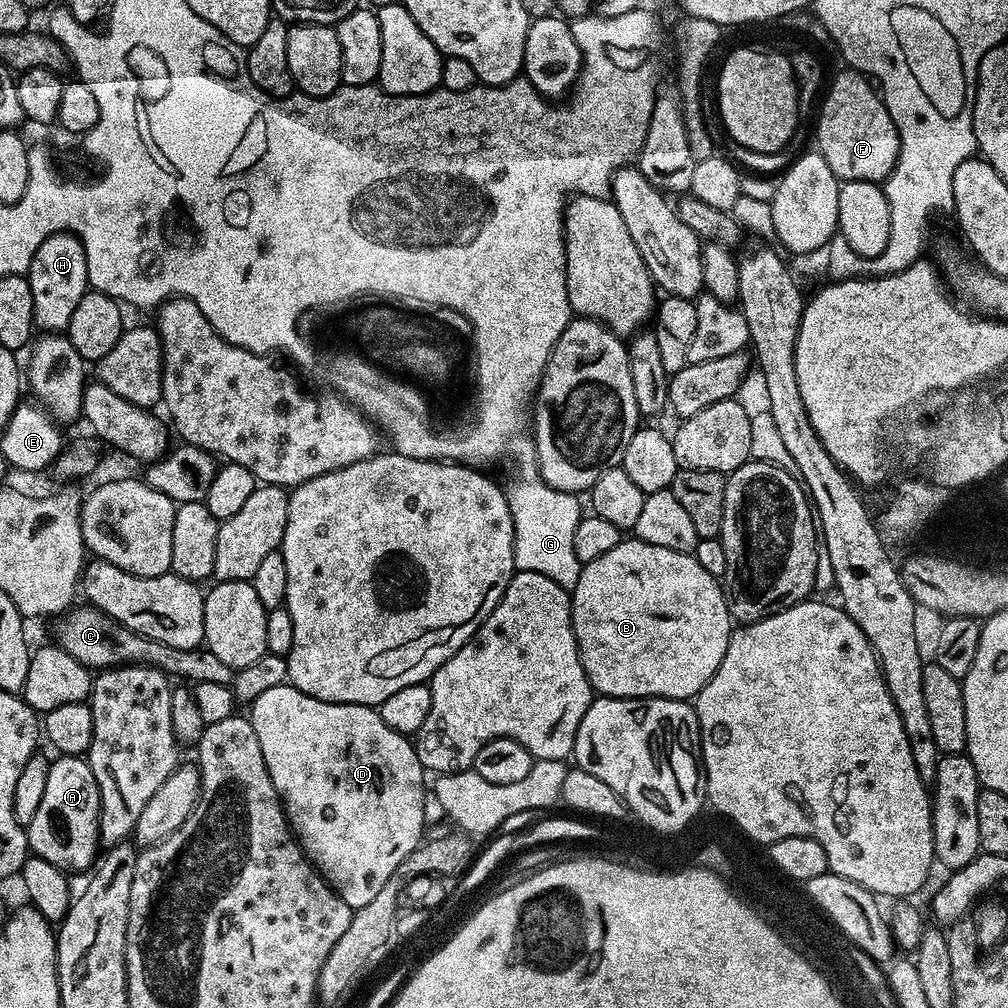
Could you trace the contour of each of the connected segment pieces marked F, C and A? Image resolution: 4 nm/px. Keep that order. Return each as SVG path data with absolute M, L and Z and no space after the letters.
M855 70L844 71L848 72L842 73L832 85L827 85L824 105L823 100L819 105L821 108L820 117L816 120L815 147L820 156L826 158L826 166L834 170L837 180L883 182L894 170L900 153L898 130L880 93L867 85L866 75Z
M73 606L63 613L55 621L58 647L66 650L78 662L82 662L89 670L103 670L113 666L119 666L125 662L147 662L155 667L164 669L169 677L181 676L181 681L214 682L215 684L231 685L234 669L226 666L222 658L218 658L206 646L191 648L190 650L178 650L174 646L166 646L157 640L151 640L131 632L124 624L119 624L106 613L99 612L91 606Z
M57 755L48 766L46 790L34 818L26 826L31 855L54 862L64 872L87 873L98 859L100 842L100 791L84 756Z

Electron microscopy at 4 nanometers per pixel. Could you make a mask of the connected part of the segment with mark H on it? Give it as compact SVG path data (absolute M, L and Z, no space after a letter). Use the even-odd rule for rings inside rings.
M56 232L34 254L27 270L30 290L34 294L34 318L36 328L48 334L60 334L67 329L70 317L90 289L86 250L82 242L71 232Z

